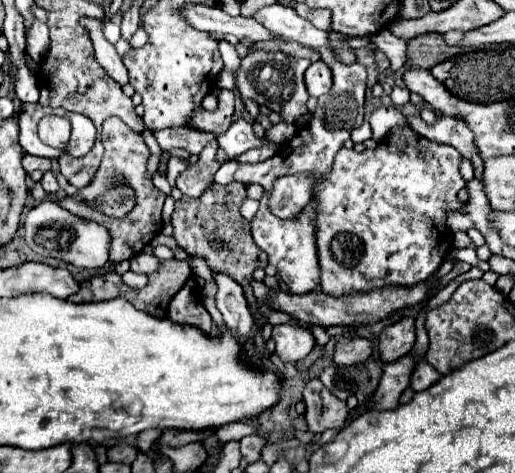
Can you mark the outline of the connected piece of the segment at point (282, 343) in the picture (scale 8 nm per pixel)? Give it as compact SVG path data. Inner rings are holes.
M294 323L274 325L272 337L276 341L276 353L284 363L302 361L316 345L314 335L308 329L296 327Z

